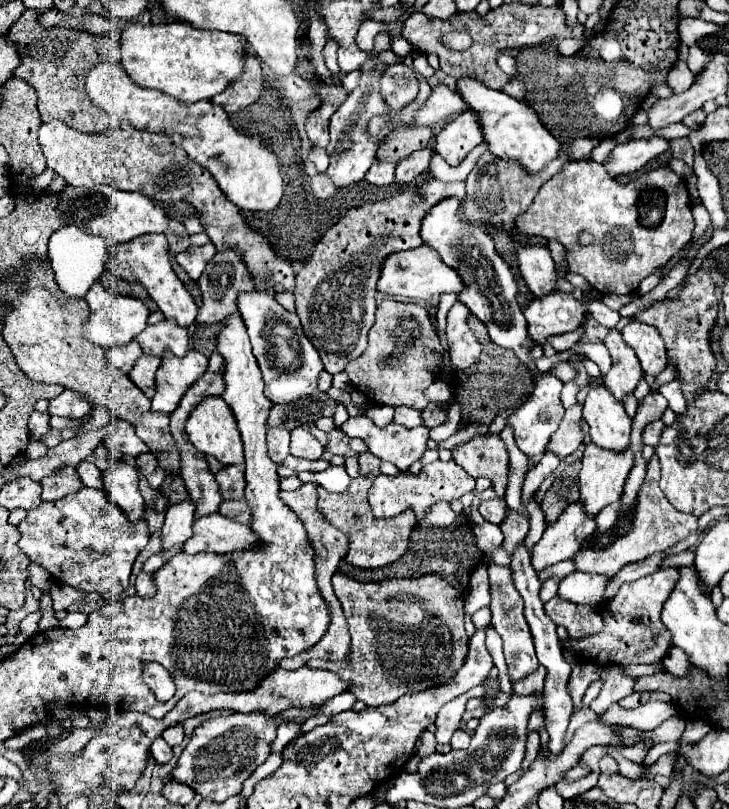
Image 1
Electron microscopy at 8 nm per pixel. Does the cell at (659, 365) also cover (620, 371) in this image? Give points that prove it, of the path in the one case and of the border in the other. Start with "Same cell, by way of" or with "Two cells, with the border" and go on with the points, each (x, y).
Two cells, with the border (621, 331), (623, 342), (625, 342), (625, 344), (628, 344), (635, 351), (635, 354), (639, 359), (641, 368), (643, 369), (644, 375)

